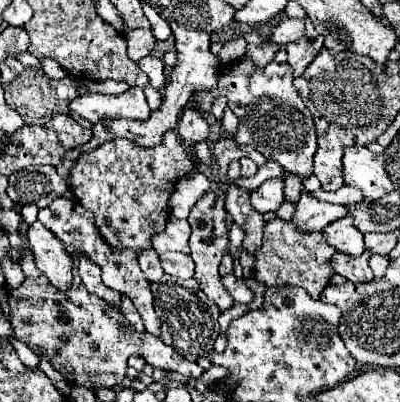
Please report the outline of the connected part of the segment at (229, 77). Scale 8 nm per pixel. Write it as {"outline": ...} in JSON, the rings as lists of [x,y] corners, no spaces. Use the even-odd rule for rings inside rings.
{"outline":[[[243,55],[235,63],[225,63],[219,69],[219,81],[215,91],[197,91],[195,103],[201,113],[209,113],[215,97],[223,95],[229,109],[239,119],[239,145],[251,145],[259,149],[267,159],[275,159],[287,173],[293,173],[301,181],[313,173],[313,155],[317,151],[315,123],[311,111],[301,101],[293,87],[291,65],[271,61],[265,67],[257,67],[251,57]]]}

